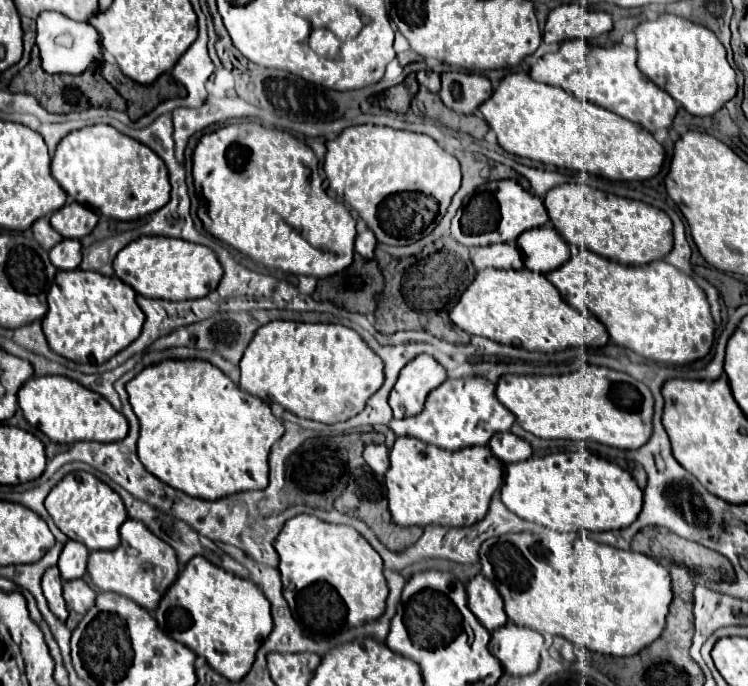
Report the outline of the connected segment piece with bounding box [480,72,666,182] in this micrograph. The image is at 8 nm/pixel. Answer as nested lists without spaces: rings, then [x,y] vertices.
[[[524,72],[506,76],[494,90],[492,98],[480,106],[480,114],[486,118],[488,126],[496,132],[498,142],[506,152],[520,156],[520,158],[554,164],[558,168],[582,170],[582,172],[588,172],[588,174],[594,174],[600,178],[608,178],[608,180],[618,180],[618,182],[650,180],[656,174],[660,174],[664,158],[666,158],[664,146],[660,142],[656,142],[654,136],[646,128],[642,128],[610,110],[604,110],[596,104],[578,100],[576,96],[564,92],[558,86],[554,88],[548,84],[540,84]]]

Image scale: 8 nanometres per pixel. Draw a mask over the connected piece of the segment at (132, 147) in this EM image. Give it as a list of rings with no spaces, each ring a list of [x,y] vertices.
[[[106,124],[86,126],[68,134],[54,152],[52,176],[76,202],[124,222],[160,210],[170,198],[170,182],[164,162],[148,146],[138,144]]]

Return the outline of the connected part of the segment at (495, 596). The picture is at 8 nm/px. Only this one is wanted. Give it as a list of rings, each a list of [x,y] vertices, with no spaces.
[[[476,574],[468,582],[466,592],[468,592],[470,610],[474,612],[474,616],[480,620],[480,624],[488,632],[494,632],[506,624],[506,612],[504,612],[502,596],[490,580],[486,580],[482,574]]]

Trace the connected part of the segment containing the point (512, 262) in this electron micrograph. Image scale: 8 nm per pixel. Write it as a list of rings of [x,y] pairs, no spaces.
[[[490,244],[476,248],[472,252],[472,262],[476,270],[484,268],[502,268],[502,270],[522,270],[522,254],[518,248],[512,248],[508,244]]]

